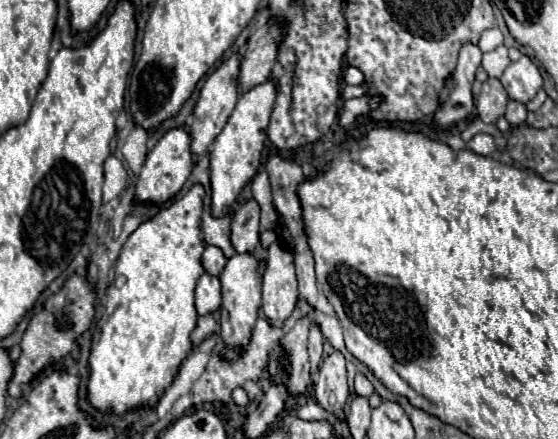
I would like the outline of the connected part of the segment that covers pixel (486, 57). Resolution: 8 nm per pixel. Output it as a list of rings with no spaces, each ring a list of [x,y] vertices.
[[[498,46],[492,52],[482,54],[482,66],[490,78],[500,78],[500,74],[504,72],[504,66],[508,66],[508,62],[510,62],[510,58],[508,58],[506,46]]]

